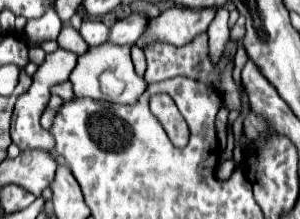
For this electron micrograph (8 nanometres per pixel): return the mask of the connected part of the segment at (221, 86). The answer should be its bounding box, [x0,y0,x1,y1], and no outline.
[145,33,241,109]

